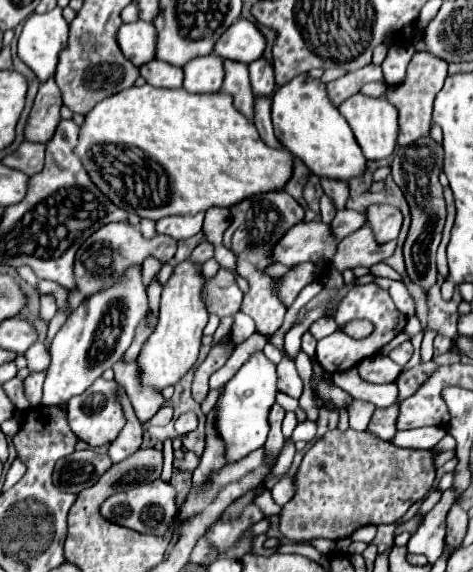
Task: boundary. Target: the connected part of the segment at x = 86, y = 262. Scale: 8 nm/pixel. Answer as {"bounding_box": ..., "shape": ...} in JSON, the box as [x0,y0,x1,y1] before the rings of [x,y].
{"bounding_box":[45,221,177,349],"shape":[[[119,221],[119,223],[107,223],[103,225],[101,229],[97,229],[77,251],[75,255],[75,265],[73,265],[73,271],[75,271],[75,289],[69,291],[69,297],[67,297],[67,307],[65,309],[59,309],[57,315],[51,319],[49,323],[49,329],[47,329],[47,339],[45,339],[45,349],[51,347],[51,341],[55,337],[55,333],[61,329],[61,325],[65,323],[67,315],[77,309],[77,305],[81,305],[81,301],[85,299],[85,295],[89,293],[95,293],[97,289],[101,289],[101,285],[109,285],[109,281],[113,281],[113,273],[119,273],[121,269],[127,269],[129,265],[135,265],[135,263],[143,263],[145,257],[153,255],[157,259],[161,259],[163,263],[169,261],[173,255],[175,255],[175,249],[177,249],[177,241],[173,241],[171,237],[167,235],[157,235],[153,239],[145,239],[137,227],[129,225],[127,221]]]}

